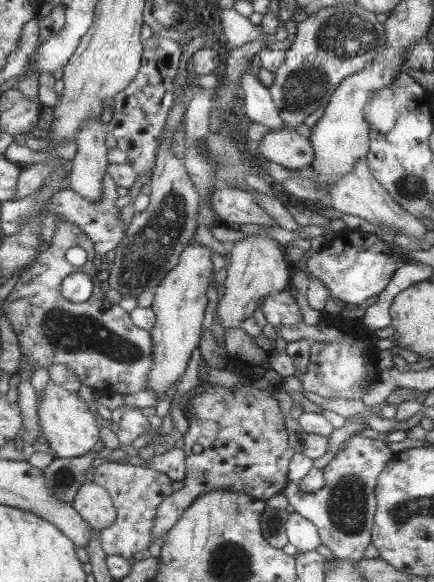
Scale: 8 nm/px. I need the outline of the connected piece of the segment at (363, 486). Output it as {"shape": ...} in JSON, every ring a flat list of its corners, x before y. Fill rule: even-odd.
{"shape":[[353,435,343,450,322,470,323,486,315,492,301,492,297,484,289,481,282,492,293,512,309,520,315,528,320,544,331,550,335,560,359,560,371,543,375,524,376,484,379,475,393,456,383,440,371,440]]}

